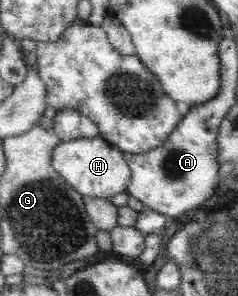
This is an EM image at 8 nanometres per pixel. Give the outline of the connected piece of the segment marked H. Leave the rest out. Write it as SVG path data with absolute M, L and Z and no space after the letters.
M101 136L61 141L54 150L52 165L77 192L84 196L110 199L115 194L127 192L132 181L132 167L129 166L123 151Z

